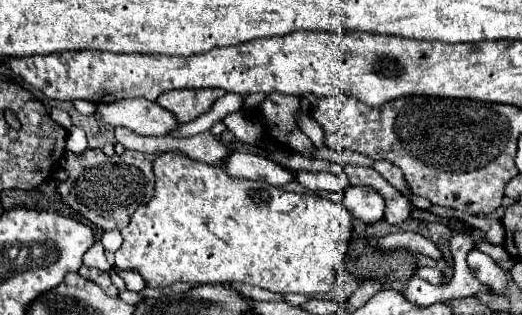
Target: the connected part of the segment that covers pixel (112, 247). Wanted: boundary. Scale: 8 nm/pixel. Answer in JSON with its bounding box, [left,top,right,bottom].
[100,230,122,252]

